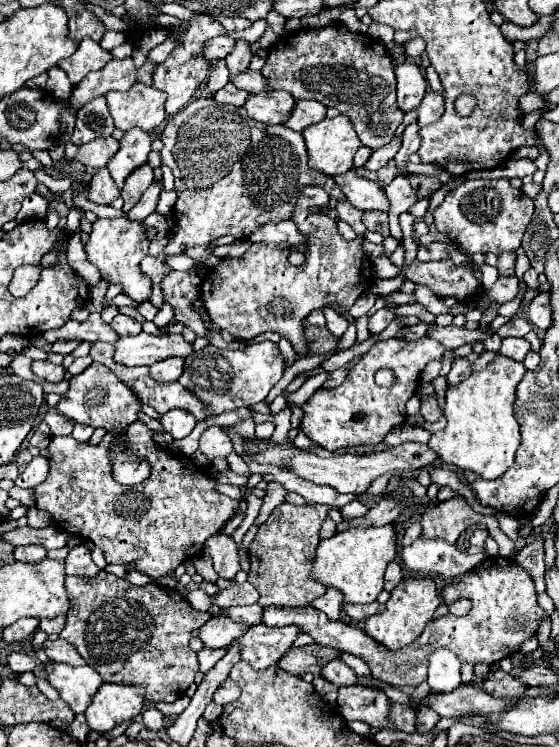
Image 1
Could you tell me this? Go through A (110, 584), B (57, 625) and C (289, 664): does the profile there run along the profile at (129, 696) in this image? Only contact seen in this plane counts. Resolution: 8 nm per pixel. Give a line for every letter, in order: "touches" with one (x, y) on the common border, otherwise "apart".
A: touches (130, 684)
B: apart
C: apart

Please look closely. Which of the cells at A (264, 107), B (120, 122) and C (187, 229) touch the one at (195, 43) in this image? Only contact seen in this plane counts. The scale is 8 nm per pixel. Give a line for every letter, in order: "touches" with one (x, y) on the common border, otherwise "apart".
A: apart
B: touches (164, 93)
C: touches (182, 108)

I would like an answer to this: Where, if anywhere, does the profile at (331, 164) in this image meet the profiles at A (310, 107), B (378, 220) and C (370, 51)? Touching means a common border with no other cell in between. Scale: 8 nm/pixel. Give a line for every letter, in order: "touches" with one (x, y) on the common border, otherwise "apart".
A: touches (313, 124)
B: apart
C: touches (353, 127)

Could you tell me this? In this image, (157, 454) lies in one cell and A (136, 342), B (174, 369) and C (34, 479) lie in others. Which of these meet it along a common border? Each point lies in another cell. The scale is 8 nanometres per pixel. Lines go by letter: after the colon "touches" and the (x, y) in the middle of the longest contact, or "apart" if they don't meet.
A: apart
B: apart
C: touches (47, 475)

